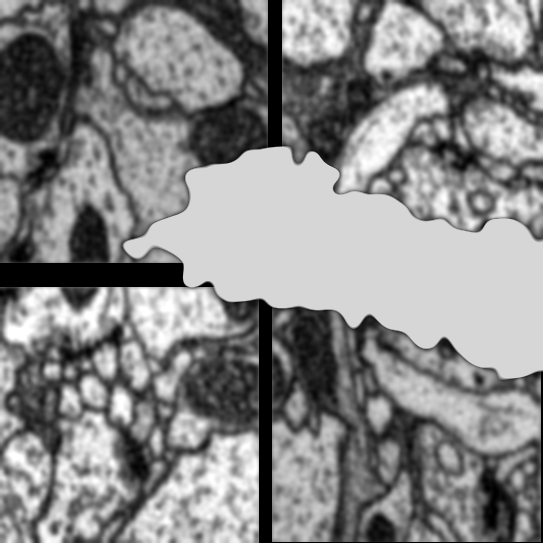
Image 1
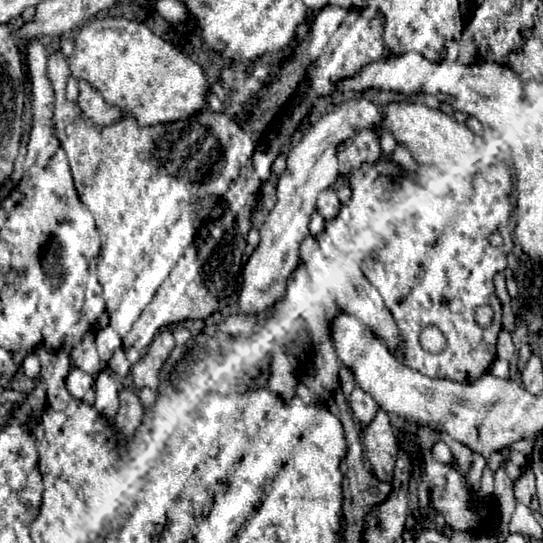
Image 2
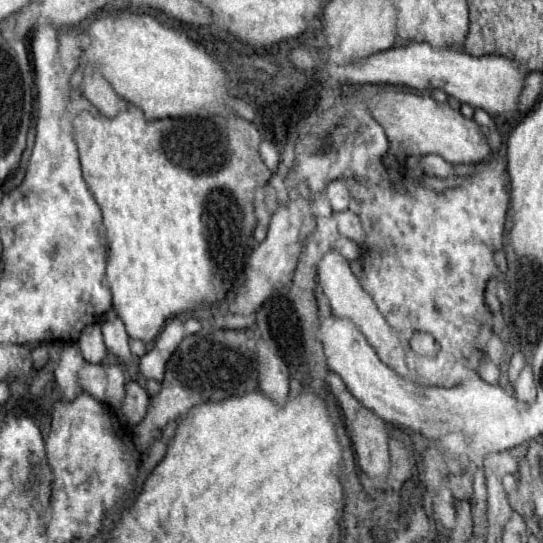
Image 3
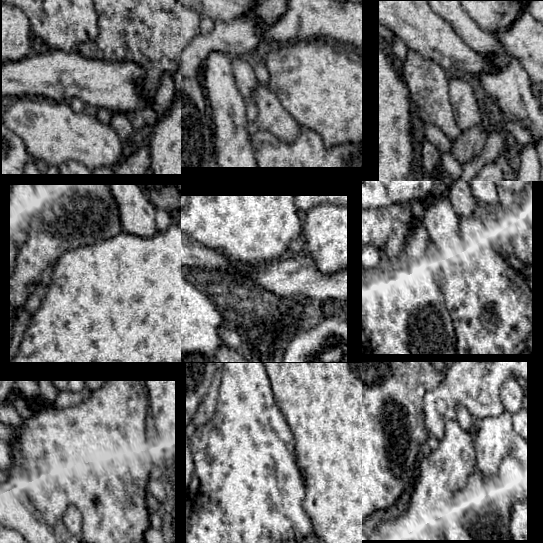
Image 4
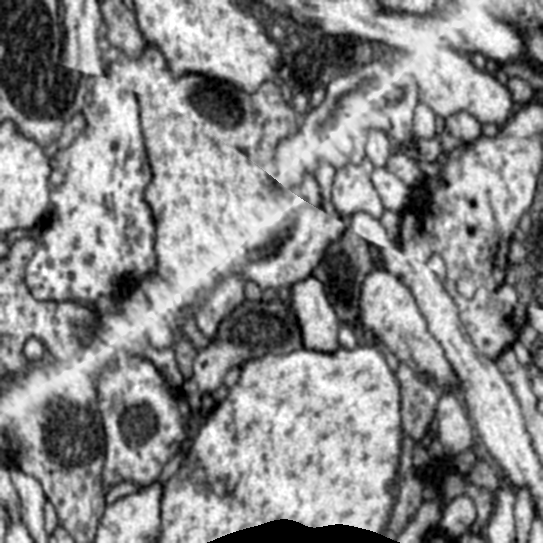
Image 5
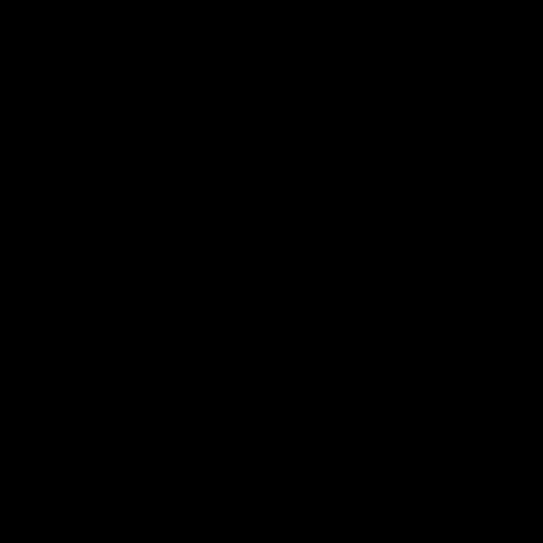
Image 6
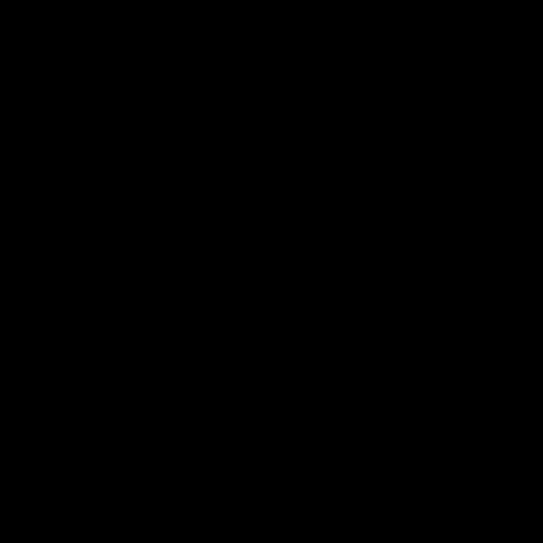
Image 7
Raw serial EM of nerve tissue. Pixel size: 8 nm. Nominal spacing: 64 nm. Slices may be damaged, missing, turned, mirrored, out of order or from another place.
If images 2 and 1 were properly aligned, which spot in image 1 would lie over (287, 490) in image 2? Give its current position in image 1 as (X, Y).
(291, 508)

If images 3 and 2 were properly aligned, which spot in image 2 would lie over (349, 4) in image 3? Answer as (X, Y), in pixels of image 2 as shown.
(341, 11)

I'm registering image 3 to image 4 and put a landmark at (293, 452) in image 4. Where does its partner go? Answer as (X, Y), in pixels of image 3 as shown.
(98, 227)

